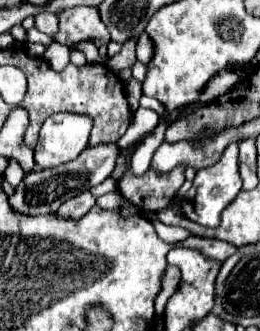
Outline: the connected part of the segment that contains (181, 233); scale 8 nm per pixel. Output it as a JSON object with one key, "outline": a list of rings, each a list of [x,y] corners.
{"outline":[[[143,212],[143,215],[151,218],[155,230],[157,230],[157,234],[159,234],[159,238],[165,240],[165,242],[179,244],[179,242],[183,242],[183,240],[187,240],[187,238],[191,236],[191,234],[189,234],[185,228],[181,228],[181,226],[167,226],[167,224],[155,220],[155,213],[153,212]]]}

